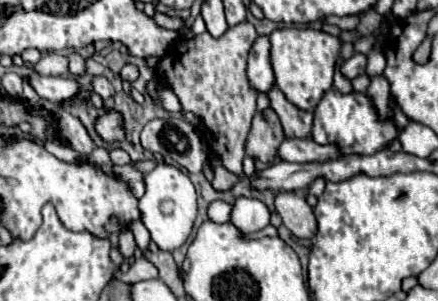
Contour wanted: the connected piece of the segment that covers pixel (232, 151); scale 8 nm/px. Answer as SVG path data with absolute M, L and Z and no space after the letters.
M241 22L229 28L221 38L213 38L209 32L195 36L193 40L179 40L175 50L161 58L155 70L155 78L149 84L155 96L155 82L161 78L167 88L171 88L183 110L193 112L201 120L203 132L209 132L209 150L217 152L227 166L227 170L241 174L241 162L245 158L245 138L255 114L253 88L247 80L247 58L249 48L255 44L257 32L251 22Z

